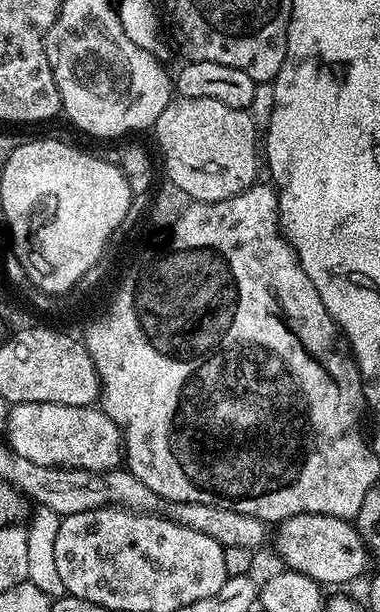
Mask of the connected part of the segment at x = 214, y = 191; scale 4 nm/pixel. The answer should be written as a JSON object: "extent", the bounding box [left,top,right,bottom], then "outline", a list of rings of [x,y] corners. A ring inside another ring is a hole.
{"extent":[153,96,263,203],"outline":[[[177,96],[170,100],[167,108],[163,108],[157,117],[153,125],[154,132],[161,158],[165,161],[165,170],[169,173],[168,181],[183,188],[194,203],[222,202],[258,181],[257,169],[263,166],[263,150],[259,145],[259,125],[249,110],[227,108],[227,104],[219,104],[219,100]]]}

